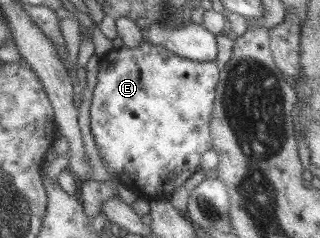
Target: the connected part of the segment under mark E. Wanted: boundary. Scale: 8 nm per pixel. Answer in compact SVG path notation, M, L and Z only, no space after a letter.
M138 43L136 47L124 47L123 45L118 49L111 48L106 51L100 58L98 58L98 75L96 86L92 95L92 103L89 108L89 129L91 130L93 141L98 150L100 159L105 161L105 164L112 169L118 181L135 191L138 198L142 199L146 196L145 201L149 202L160 198L169 198L175 189L186 181L198 168L200 155L206 150L211 149L211 136L209 131L211 112L213 111L213 102L215 99L215 88L219 81L220 68L219 65L213 62L194 62L188 60L174 53L170 53L168 49L160 45L152 45L152 43Z

